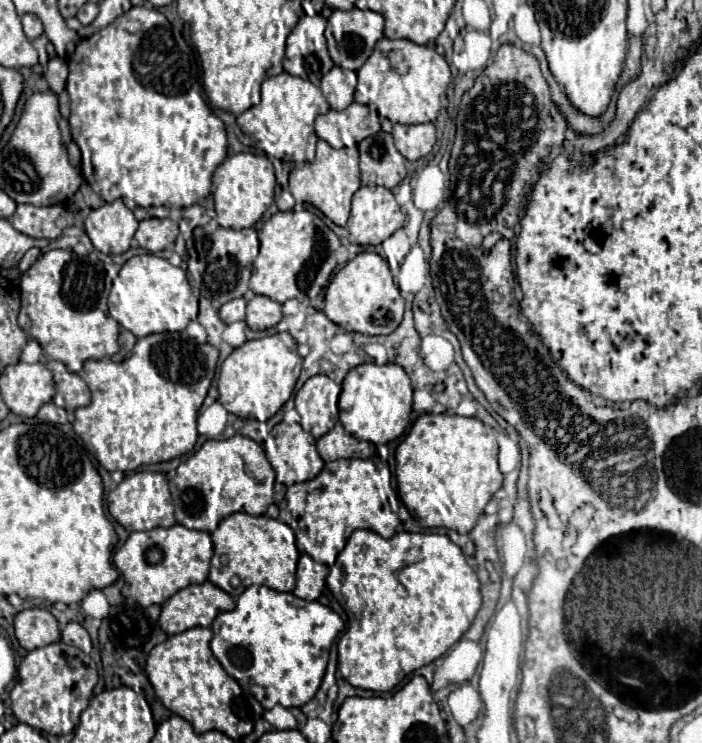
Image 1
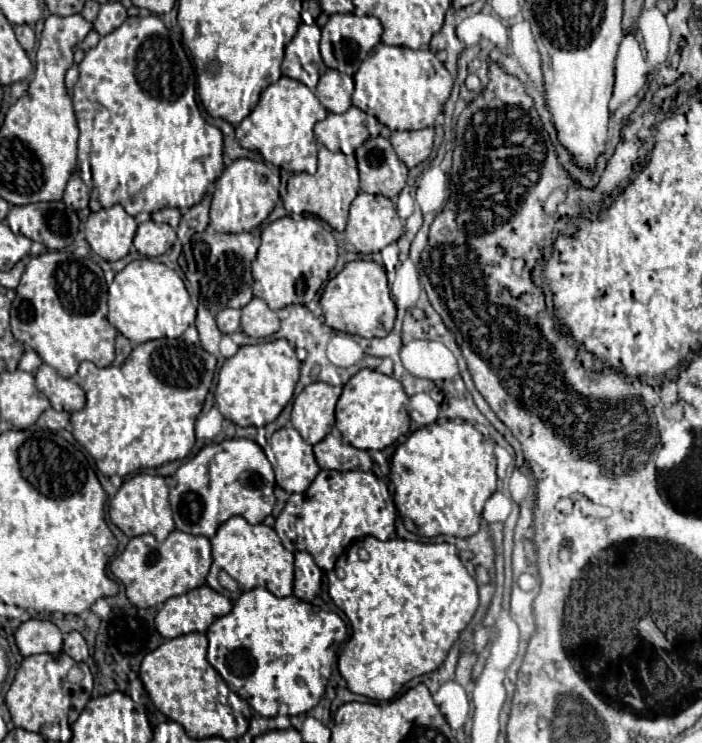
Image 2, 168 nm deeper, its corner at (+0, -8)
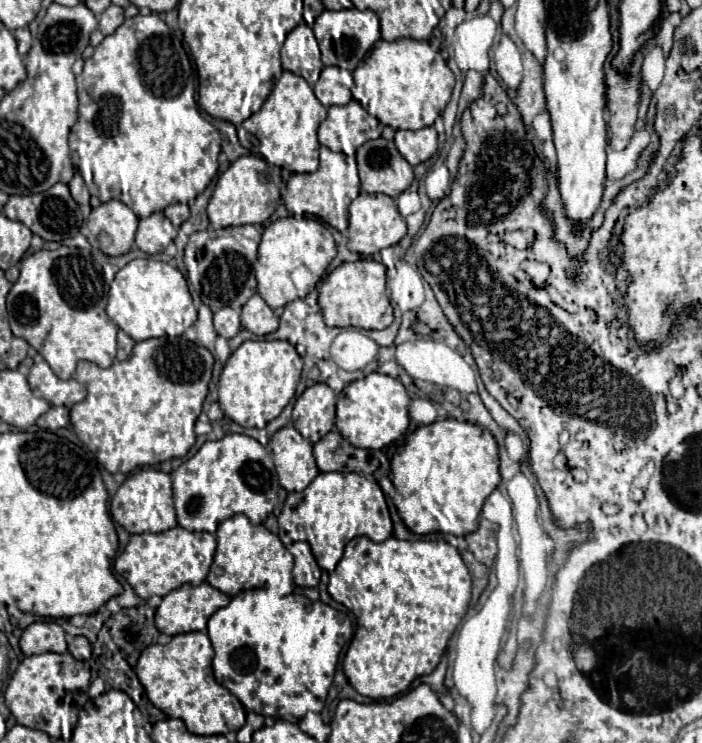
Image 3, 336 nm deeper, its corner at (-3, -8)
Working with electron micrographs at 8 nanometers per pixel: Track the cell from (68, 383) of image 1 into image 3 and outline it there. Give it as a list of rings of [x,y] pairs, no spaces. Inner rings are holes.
[[[46,362],[32,366],[28,374],[28,382],[32,392],[48,400],[52,406],[70,408],[86,398],[86,388],[80,382],[76,382],[74,378],[60,380]]]

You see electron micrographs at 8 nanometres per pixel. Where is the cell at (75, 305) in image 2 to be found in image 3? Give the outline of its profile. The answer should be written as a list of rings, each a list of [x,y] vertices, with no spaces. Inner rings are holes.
[[[66,246],[48,252],[40,250],[22,258],[20,278],[16,280],[6,298],[8,320],[14,336],[26,340],[62,380],[72,378],[72,374],[76,372],[76,364],[80,360],[90,360],[102,368],[108,368],[114,362],[118,326],[110,322],[106,314],[106,302],[108,302],[108,284],[104,282],[102,266],[92,256],[82,256],[80,250]]]

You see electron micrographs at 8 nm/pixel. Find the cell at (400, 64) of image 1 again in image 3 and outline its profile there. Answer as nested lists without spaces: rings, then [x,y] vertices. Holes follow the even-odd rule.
[[[378,40],[376,48],[356,66],[352,96],[358,100],[368,114],[376,116],[382,124],[394,130],[420,130],[432,126],[434,120],[446,108],[454,88],[454,74],[446,60],[430,42],[422,40]]]

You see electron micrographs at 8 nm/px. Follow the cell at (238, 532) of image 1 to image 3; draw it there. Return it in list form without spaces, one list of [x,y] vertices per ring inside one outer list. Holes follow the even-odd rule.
[[[236,514],[220,524],[220,528],[216,530],[216,542],[218,548],[214,554],[214,564],[224,570],[222,576],[208,574],[208,584],[216,590],[228,596],[236,596],[238,592],[248,588],[268,588],[276,594],[290,594],[294,590],[292,554],[280,542],[280,538],[266,530],[262,524],[254,526],[244,514]]]

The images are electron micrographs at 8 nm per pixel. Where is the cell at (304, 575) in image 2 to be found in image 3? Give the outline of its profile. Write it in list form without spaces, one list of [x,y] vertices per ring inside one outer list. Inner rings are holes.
[[[294,542],[288,546],[294,556],[294,582],[300,588],[314,588],[320,582],[320,566],[316,564],[312,550],[306,542]]]

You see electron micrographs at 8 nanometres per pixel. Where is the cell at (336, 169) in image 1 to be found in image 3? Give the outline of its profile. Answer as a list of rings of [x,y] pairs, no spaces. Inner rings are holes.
[[[320,148],[320,168],[312,173],[294,173],[288,180],[288,194],[284,204],[290,214],[312,214],[322,218],[326,224],[336,228],[338,232],[346,232],[348,228],[348,206],[360,194],[356,154],[346,156],[342,152],[332,152],[330,148]]]

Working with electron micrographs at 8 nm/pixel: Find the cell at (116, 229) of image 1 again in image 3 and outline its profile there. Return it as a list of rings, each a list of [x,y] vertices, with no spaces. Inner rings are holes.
[[[110,200],[92,208],[88,218],[88,242],[106,256],[120,256],[130,252],[136,228],[138,216],[124,202]]]

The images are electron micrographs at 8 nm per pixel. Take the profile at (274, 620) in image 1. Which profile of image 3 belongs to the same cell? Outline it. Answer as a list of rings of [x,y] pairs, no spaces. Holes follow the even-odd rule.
[[[244,590],[232,598],[226,608],[220,608],[208,620],[208,636],[214,646],[214,676],[228,688],[246,710],[254,710],[262,716],[282,718],[292,714],[294,718],[304,718],[306,712],[320,712],[328,688],[334,678],[336,662],[344,644],[352,640],[350,618],[320,600],[312,602],[304,594],[274,596],[268,590]]]

